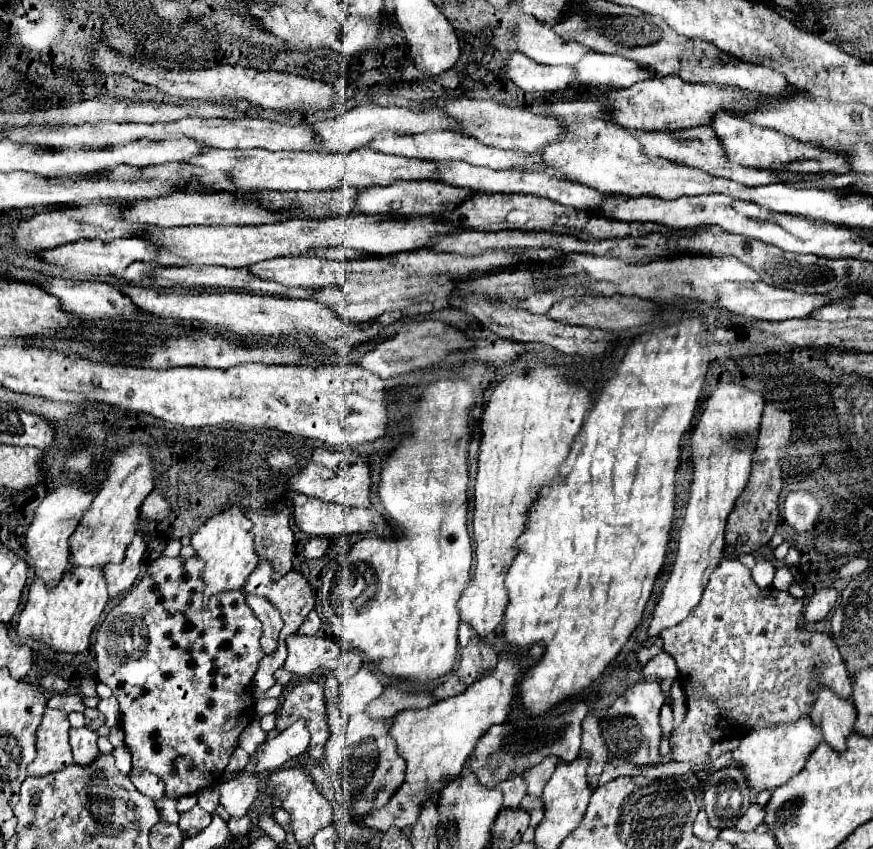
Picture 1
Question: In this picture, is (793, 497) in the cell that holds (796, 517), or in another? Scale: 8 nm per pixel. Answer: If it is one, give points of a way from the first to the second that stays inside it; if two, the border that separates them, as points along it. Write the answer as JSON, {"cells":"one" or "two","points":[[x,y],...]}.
{"cells":"one","points":[[790,508]]}

